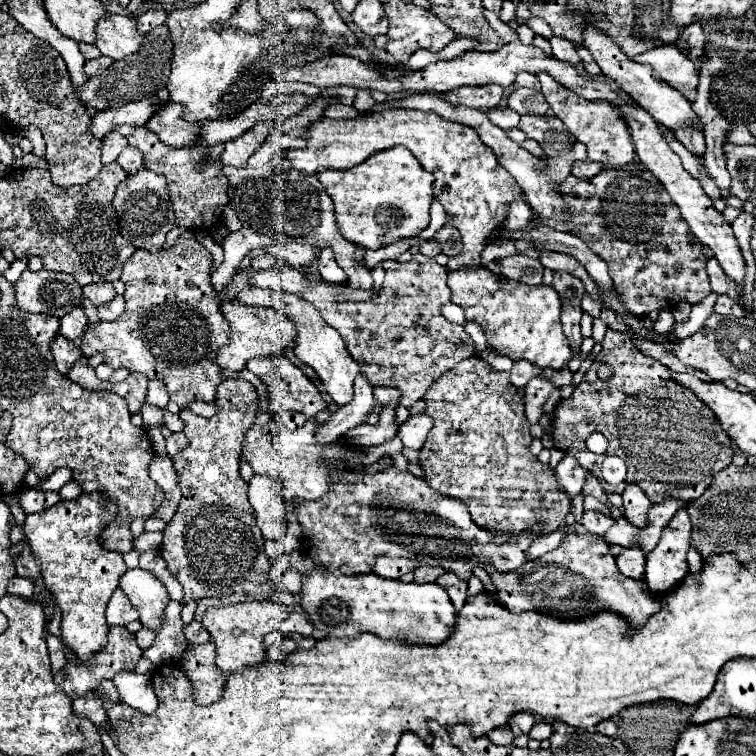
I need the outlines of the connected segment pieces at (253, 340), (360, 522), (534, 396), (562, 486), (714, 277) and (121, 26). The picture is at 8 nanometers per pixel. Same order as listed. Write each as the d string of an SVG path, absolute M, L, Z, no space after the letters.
M223 300L221 314L229 322L231 336L229 342L219 348L215 362L225 370L239 372L245 368L247 360L259 356L275 356L295 340L295 326L291 326L291 320L287 320L273 308L255 308L255 306L245 306L241 302Z
M395 466L385 468L377 474L367 474L359 470L333 472L331 490L319 500L299 504L293 512L303 528L303 554L307 554L317 566L323 566L331 572L339 570L347 576L371 574L377 556L403 556L415 560L417 566L441 566L443 570L457 574L461 580L469 580L473 568L477 566L493 566L495 572L513 572L527 562L525 552L533 542L533 536L527 532L519 536L495 536L479 528L471 520L467 506L461 500L443 496L441 492L429 488L425 480L409 472L401 472Z
M535 376L527 388L525 388L525 414L527 420L531 424L539 422L539 418L543 416L543 402L547 400L547 396L555 390L555 386L545 380L543 376Z
M563 456L563 460L557 464L557 468L553 470L555 478L557 478L557 486L559 490L563 490L567 496L577 496L585 484L585 476L587 470L583 470L577 460L573 456Z
M711 258L707 262L707 274L709 274L709 280L711 280L711 292L725 294L733 302L739 302L739 288L737 288L737 284L733 284L733 280L727 278L727 274L723 272L723 268L719 268L719 262L715 258Z
M113 14L111 20L99 24L99 42L95 46L113 60L123 60L139 52L145 34L137 30L137 18L133 14Z

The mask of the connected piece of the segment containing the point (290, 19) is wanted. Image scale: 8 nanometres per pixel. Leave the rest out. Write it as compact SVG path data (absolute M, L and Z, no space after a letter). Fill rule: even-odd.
M291 10L285 14L285 24L291 28L303 26L303 28L317 28L319 20L315 18L315 14L307 12L307 10Z

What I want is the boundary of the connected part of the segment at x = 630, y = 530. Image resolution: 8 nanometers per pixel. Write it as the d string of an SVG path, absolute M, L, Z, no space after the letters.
M619 518L613 528L611 528L611 538L605 538L605 542L609 544L619 544L623 548L631 548L635 544L635 534L639 532L641 528L635 528L633 524L627 524L627 520Z

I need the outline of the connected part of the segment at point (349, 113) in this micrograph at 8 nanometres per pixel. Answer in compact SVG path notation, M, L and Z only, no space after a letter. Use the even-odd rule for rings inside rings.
M331 104L324 111L324 117L337 120L341 120L341 118L355 118L357 114L359 112L355 110L355 106L343 106L343 104Z

